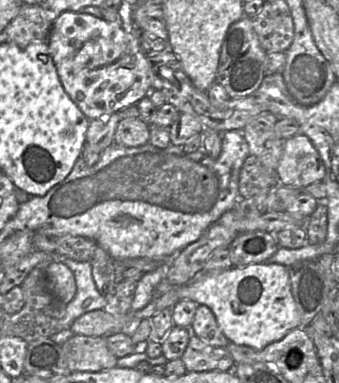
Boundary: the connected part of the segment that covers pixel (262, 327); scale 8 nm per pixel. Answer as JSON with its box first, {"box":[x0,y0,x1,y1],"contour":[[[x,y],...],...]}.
{"box":[69,263,300,350],"contour":[[[256,263],[221,272],[200,273],[189,283],[174,286],[161,297],[154,297],[143,309],[130,311],[125,315],[117,312],[117,300],[109,302],[108,307],[103,310],[81,315],[69,329],[74,334],[88,337],[118,334],[131,322],[136,321],[139,325],[142,320],[152,318],[164,309],[171,309],[182,300],[191,300],[208,307],[230,343],[254,350],[262,350],[300,327],[300,316],[291,293],[287,267],[277,263]]]}

